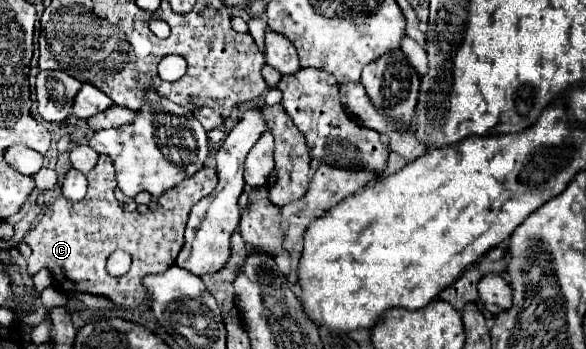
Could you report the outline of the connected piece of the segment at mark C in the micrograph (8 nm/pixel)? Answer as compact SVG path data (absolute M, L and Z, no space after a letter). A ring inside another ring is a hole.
M102 154L100 160L98 160L98 164L86 176L88 176L88 194L84 196L84 200L70 202L64 196L56 198L54 204L48 206L46 214L42 216L42 220L24 234L22 240L26 240L26 244L32 248L32 256L28 258L28 274L34 276L42 268L50 270L50 274L52 274L52 286L58 292L62 292L62 294L82 292L82 294L104 296L104 298L108 298L108 300L112 300L114 304L120 304L120 306L140 306L140 304L150 306L150 300L152 298L150 298L148 290L142 284L144 276L164 272L164 270L168 270L174 264L174 258L178 256L178 252L184 246L184 228L186 228L186 222L188 222L188 212L190 212L190 208L198 200L202 200L204 196L208 196L208 194L214 192L214 188L218 184L218 174L216 174L214 168L204 166L194 176L190 176L184 182L180 182L178 186L166 190L158 198L156 208L154 210L148 210L144 214L142 212L128 212L116 200L116 196L114 196L114 190L116 190L114 166L112 166L112 162L110 162L108 156ZM114 250L126 250L132 256L132 268L130 268L130 272L126 276L114 278L114 276L106 274L106 260L108 260L108 256Z

